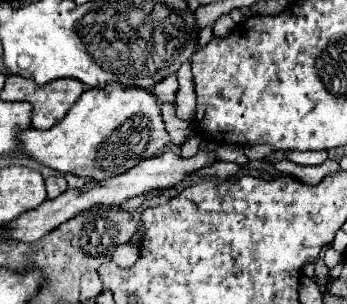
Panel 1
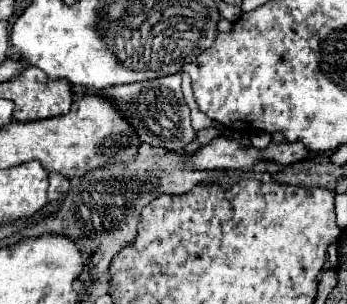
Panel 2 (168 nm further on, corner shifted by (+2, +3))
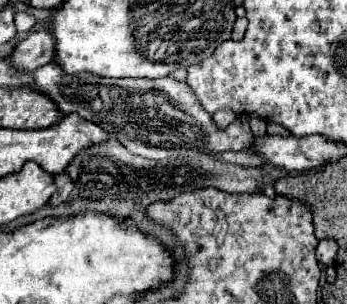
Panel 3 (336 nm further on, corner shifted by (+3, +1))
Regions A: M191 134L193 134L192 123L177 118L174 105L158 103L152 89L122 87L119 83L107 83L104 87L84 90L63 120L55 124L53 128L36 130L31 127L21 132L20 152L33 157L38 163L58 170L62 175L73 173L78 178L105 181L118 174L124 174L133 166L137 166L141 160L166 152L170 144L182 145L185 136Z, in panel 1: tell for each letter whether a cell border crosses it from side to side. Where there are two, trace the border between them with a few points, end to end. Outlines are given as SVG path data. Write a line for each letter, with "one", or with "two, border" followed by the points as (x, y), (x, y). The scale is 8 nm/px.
A: two, border (160, 104), (159, 109), (163, 120), (162, 123), (172, 143)

